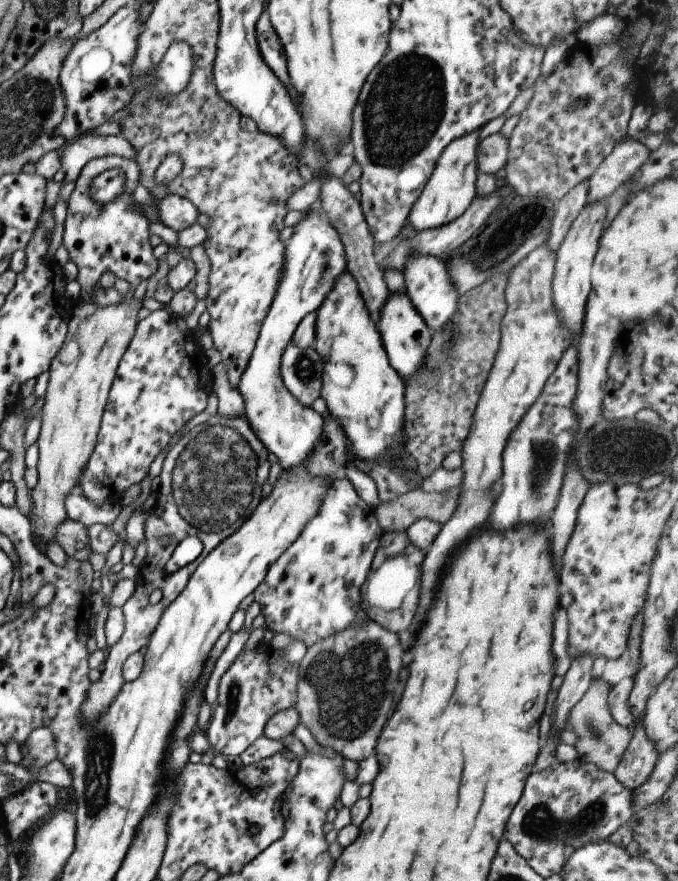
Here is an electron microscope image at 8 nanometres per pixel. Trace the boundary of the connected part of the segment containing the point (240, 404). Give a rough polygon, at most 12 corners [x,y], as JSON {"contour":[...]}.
{"contour":[[226,364],[213,369],[217,413],[244,417],[245,404],[232,388]]}

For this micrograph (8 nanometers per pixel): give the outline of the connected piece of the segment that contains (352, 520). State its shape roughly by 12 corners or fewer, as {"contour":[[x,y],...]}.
{"contour":[[346,477],[253,592],[309,647],[370,620],[384,533]]}

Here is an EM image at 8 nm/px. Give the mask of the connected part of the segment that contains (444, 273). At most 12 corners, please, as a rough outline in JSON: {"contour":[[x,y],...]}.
{"contour":[[412,255],[405,292],[432,332],[457,311],[442,259]]}

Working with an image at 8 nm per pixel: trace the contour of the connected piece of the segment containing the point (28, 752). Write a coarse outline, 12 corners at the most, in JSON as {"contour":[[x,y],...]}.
{"contour":[[47,725],[34,729],[19,750],[20,766],[37,775],[58,759]]}

